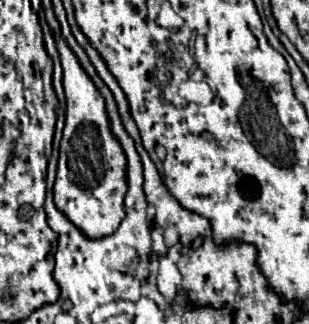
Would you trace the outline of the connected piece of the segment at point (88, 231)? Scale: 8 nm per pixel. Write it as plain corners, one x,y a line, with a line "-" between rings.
56,33
54,37
62,61
62,83
66,93
66,125
60,143
54,203
88,239
102,239
112,235
124,219
124,195
128,189
126,155
110,131
102,95
80,67
76,55
62,35

